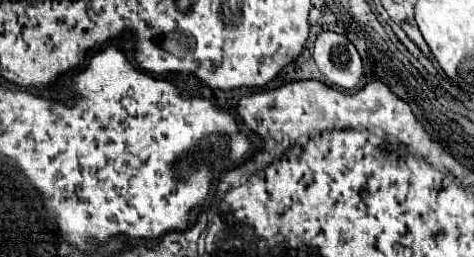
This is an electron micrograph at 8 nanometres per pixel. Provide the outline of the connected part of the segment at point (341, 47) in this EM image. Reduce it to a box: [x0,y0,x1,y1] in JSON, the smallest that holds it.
[314,31,363,89]

